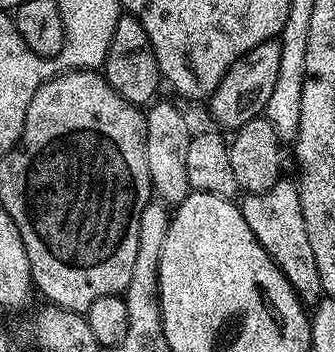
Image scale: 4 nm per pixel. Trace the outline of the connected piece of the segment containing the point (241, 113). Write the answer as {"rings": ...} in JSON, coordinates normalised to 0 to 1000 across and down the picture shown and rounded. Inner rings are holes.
{"rings":[[[836,111],[800,114],[752,136],[734,159],[719,159],[684,190],[678,210],[618,287],[618,304],[663,352],[663,366],[704,369],[794,315],[800,284],[833,230],[836,136]]]}

